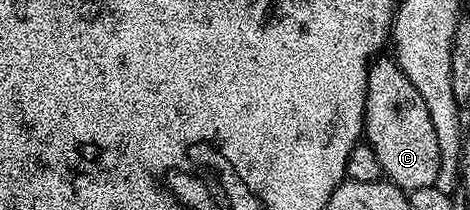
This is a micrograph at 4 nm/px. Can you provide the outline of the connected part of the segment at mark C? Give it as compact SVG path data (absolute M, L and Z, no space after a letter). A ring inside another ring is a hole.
M387 55L380 56L372 61L367 70L367 102L363 112L363 137L365 138L365 144L373 147L373 151L377 155L377 163L381 163L383 168L383 177L390 181L391 184L397 186L398 189L410 191L435 184L437 171L441 167L441 151L437 151L437 131L433 131L433 119L429 119L429 110L425 107L425 99L421 99L421 91L417 91L417 87L413 87L413 83L409 83L409 79L401 71L398 61Z

